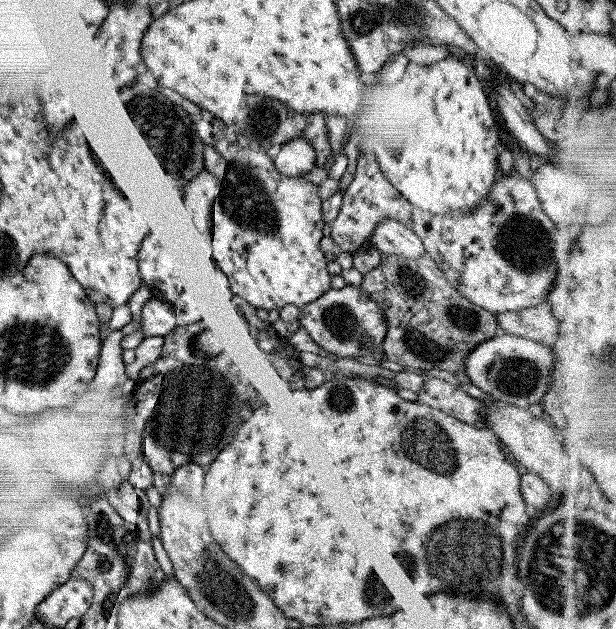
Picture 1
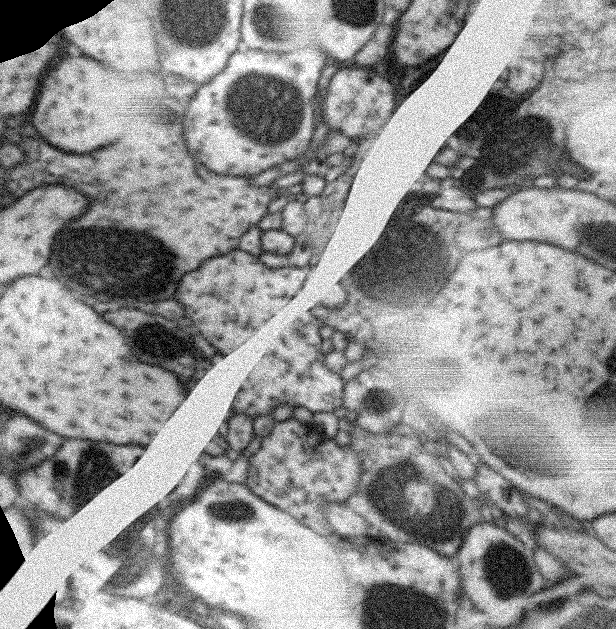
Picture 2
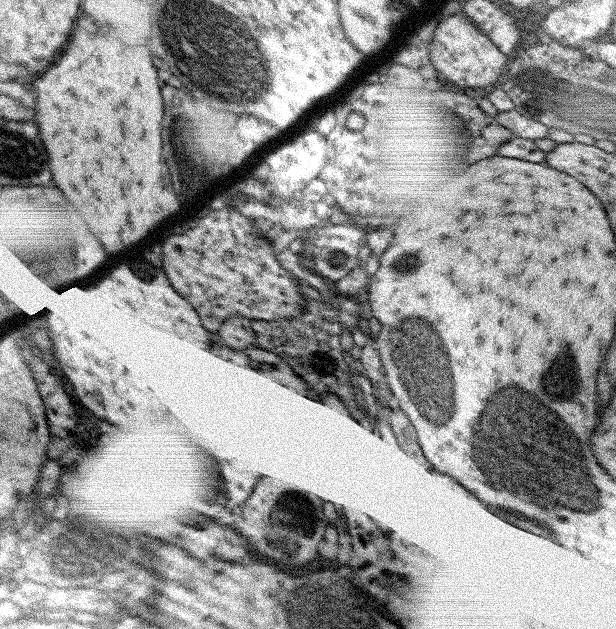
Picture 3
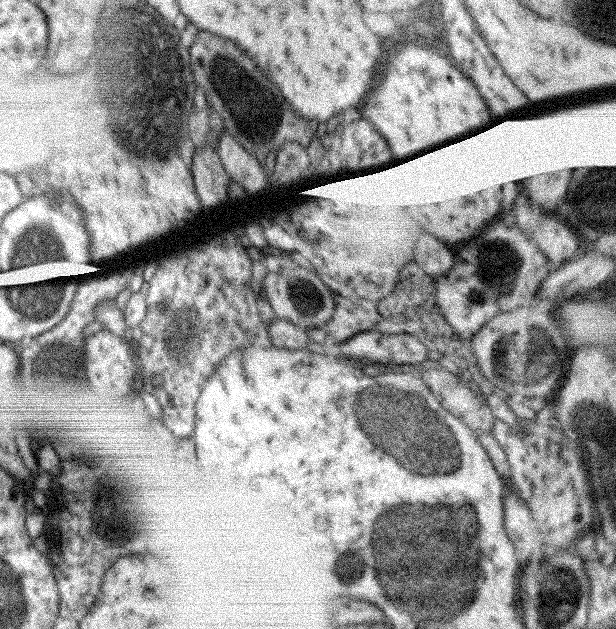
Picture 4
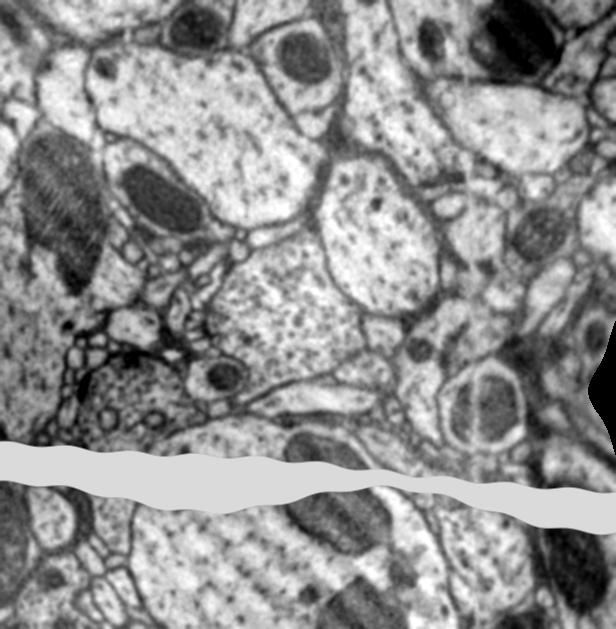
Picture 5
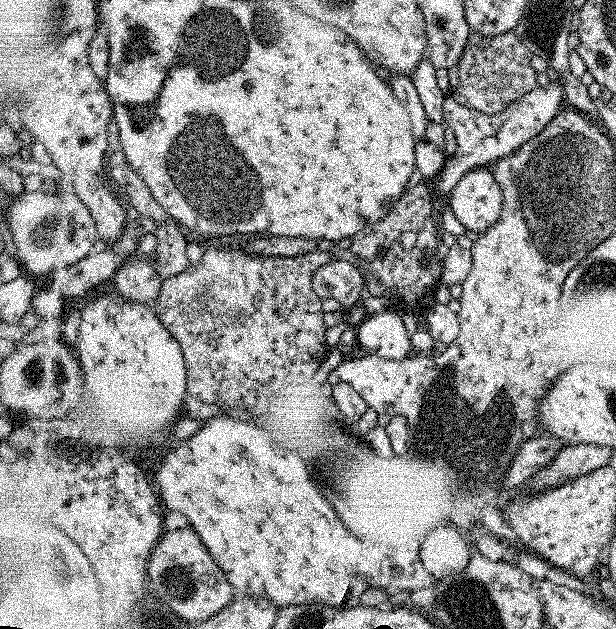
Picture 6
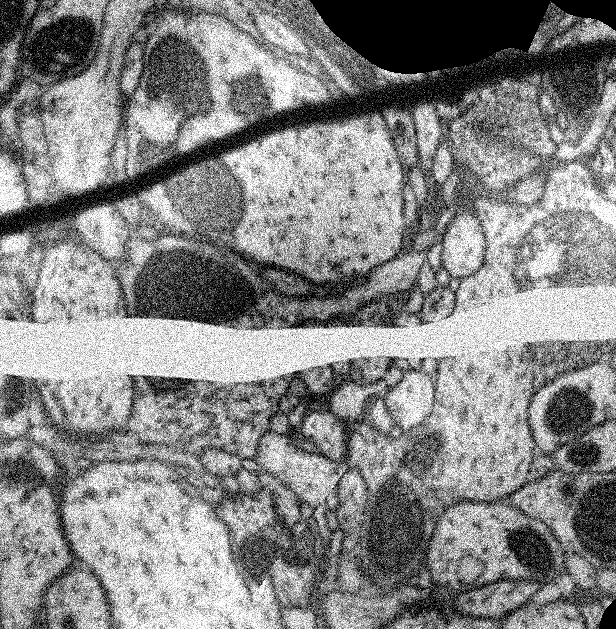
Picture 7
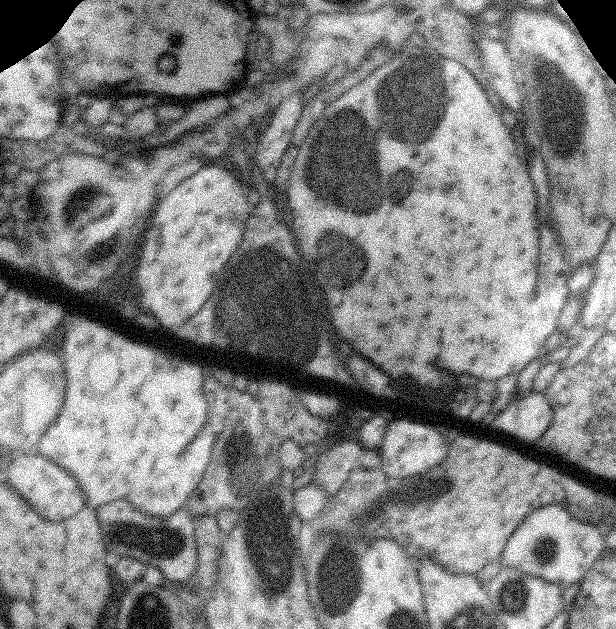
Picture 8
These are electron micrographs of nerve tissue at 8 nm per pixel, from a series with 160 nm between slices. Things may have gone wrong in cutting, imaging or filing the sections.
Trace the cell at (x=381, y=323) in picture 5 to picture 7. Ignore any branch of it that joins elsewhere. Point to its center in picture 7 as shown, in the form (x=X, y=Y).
(x=103, y=227)

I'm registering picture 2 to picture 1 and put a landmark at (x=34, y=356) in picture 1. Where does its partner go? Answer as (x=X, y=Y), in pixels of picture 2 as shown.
(x=261, y=117)

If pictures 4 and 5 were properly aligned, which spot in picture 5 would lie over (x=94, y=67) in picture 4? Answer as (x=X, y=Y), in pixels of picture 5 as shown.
(x=14, y=188)

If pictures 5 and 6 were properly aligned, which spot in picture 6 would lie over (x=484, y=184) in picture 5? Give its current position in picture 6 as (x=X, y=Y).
(x=25, y=435)

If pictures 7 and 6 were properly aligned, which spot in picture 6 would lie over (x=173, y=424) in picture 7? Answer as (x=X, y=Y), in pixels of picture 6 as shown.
(x=229, y=365)

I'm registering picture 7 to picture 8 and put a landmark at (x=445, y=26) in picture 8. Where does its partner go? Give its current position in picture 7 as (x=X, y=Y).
(x=160, y=7)

